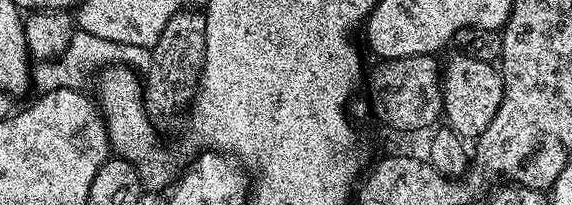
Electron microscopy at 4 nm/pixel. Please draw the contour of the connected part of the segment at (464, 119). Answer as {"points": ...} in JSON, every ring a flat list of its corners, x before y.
{"points":[[456,52,442,70,444,88,443,121,465,140,475,140,494,120,494,112,504,99,504,81,493,63,474,60,469,54]]}

